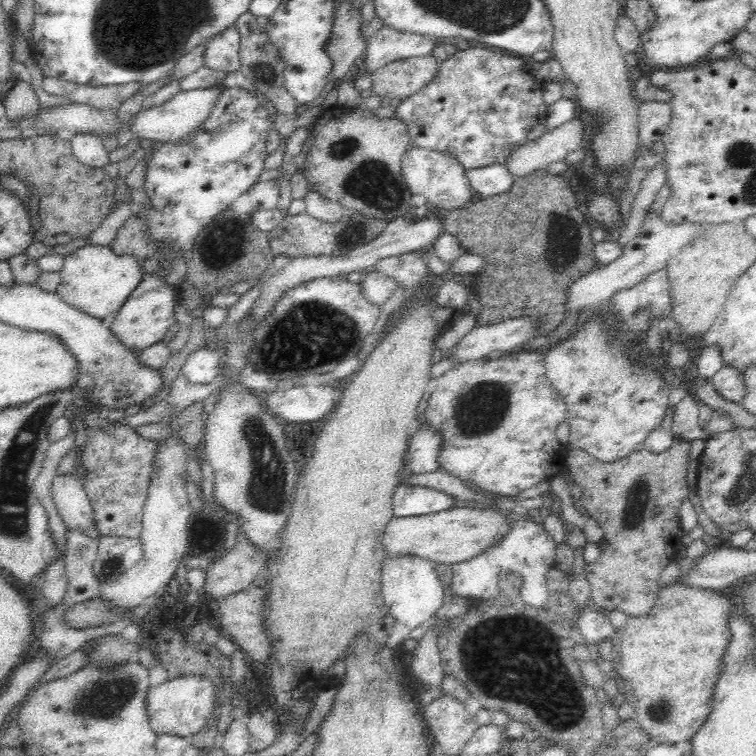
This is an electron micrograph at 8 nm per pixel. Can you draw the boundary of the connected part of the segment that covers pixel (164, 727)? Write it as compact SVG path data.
M185 675L181 678L168 679L164 684L151 686L145 698L145 707L152 730L157 735L173 734L193 738L208 724L214 711L216 713L214 699L220 690L222 690L221 685L213 684L208 677L200 675Z

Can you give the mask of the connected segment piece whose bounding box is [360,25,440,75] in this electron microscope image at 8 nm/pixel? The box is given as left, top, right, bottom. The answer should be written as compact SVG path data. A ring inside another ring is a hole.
M384 25L369 34L366 54L360 60L361 73L365 70L372 75L390 62L431 55L438 44L440 44L438 39L428 39L416 33L400 32L391 26Z

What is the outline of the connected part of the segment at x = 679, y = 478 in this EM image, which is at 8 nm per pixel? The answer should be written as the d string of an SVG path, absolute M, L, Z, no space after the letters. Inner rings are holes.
M683 438L675 440L675 442L662 454L654 454L646 449L641 449L639 451L634 451L625 456L624 458L615 460L611 463L605 463L597 458L594 458L591 454L588 454L586 451L569 448L565 451L565 461L567 466L569 466L569 472L573 475L573 480L575 484L581 489L582 496L576 501L580 510L584 512L587 516L594 519L598 522L598 525L604 531L603 540L599 542L600 548L600 557L596 558L596 562L592 562L586 566L585 577L588 579L588 583L591 584L591 605L595 608L600 608L604 612L610 610L620 610L624 611L624 614L627 615L644 615L648 614L648 611L652 608L657 602L657 596L660 595L660 573L668 566L669 563L672 563L675 559L675 556L678 554L678 549L682 547L682 541L686 533L681 528L680 522L680 512L679 508L681 504L688 500L688 485L685 481L685 476L687 473L687 464L690 460L690 442L692 440L684 440ZM654 508L660 510L660 514L655 514Z

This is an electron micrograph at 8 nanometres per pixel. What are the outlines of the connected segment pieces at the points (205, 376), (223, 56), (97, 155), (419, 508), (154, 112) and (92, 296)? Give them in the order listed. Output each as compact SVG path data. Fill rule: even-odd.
M199 348L185 360L180 374L192 384L208 384L219 377L220 353L209 348Z
M230 26L206 44L204 67L231 73L240 70L240 66L240 34Z
M76 133L68 137L73 155L92 168L104 168L109 163L109 151L102 138L96 134Z
M400 483L393 491L392 508L395 518L424 516L452 507L457 498L439 490Z
M220 85L179 91L168 102L164 102L160 106L154 106L147 110L141 109L129 124L130 132L133 133L133 136L152 141L160 140L162 143L168 141L189 141L192 137L195 137L196 132L199 131L199 126L206 119L210 118L210 112L214 110L214 104L220 98L223 88L224 86Z
M86 244L84 248L66 254L59 272L61 281L55 293L70 306L107 321L112 314L118 312L144 275L140 268L140 260L136 256L114 254L109 245L95 244Z

